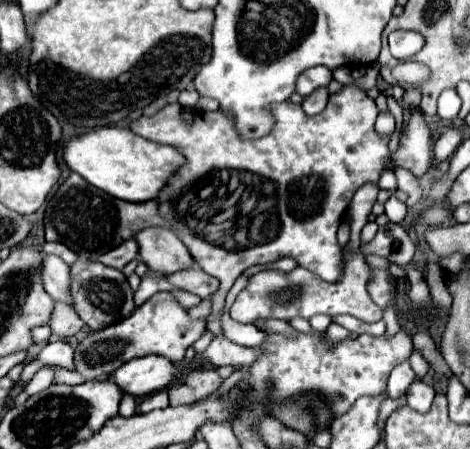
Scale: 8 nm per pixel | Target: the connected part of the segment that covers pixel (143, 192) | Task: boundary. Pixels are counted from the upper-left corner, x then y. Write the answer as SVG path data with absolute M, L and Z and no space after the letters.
M104 126L68 138L64 142L62 158L64 164L72 172L80 174L88 184L128 202L146 202L156 198L168 176L184 162L182 154L176 154L172 146L146 140L134 134L130 128L120 126Z

